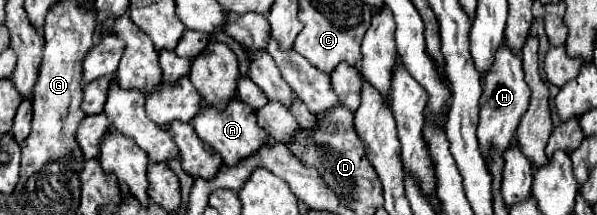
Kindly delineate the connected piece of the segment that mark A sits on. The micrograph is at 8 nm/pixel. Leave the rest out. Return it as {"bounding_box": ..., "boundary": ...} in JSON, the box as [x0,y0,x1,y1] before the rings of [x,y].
{"bounding_box":[192,97,268,165],"boundary":[[[232,97],[222,111],[218,111],[212,105],[204,105],[200,109],[200,113],[192,119],[192,125],[196,129],[196,135],[202,141],[206,141],[216,153],[220,153],[224,165],[236,165],[240,159],[248,157],[256,149],[260,149],[268,139],[266,131],[262,131],[262,127],[258,127],[254,111],[250,111],[250,107],[246,107],[246,103],[240,103],[238,97]]]}

